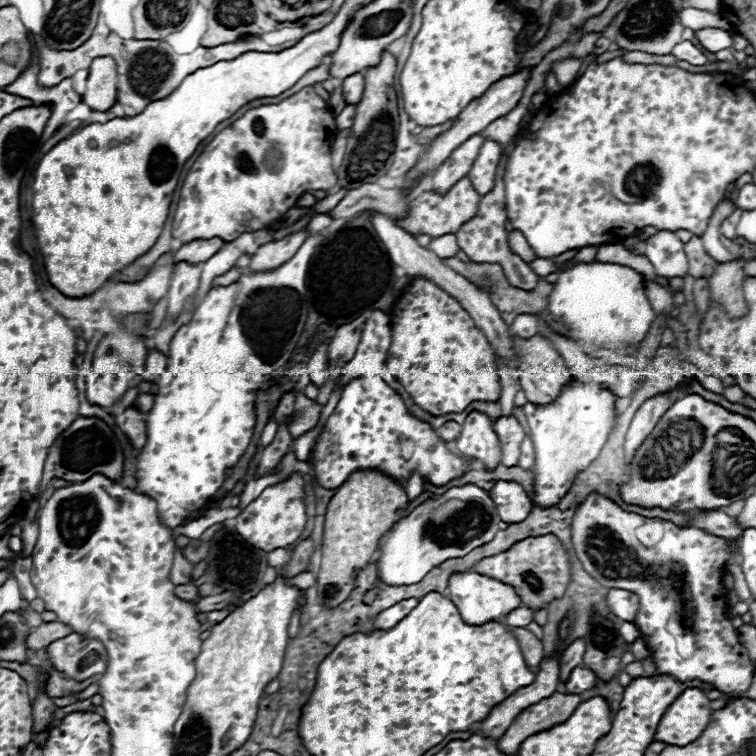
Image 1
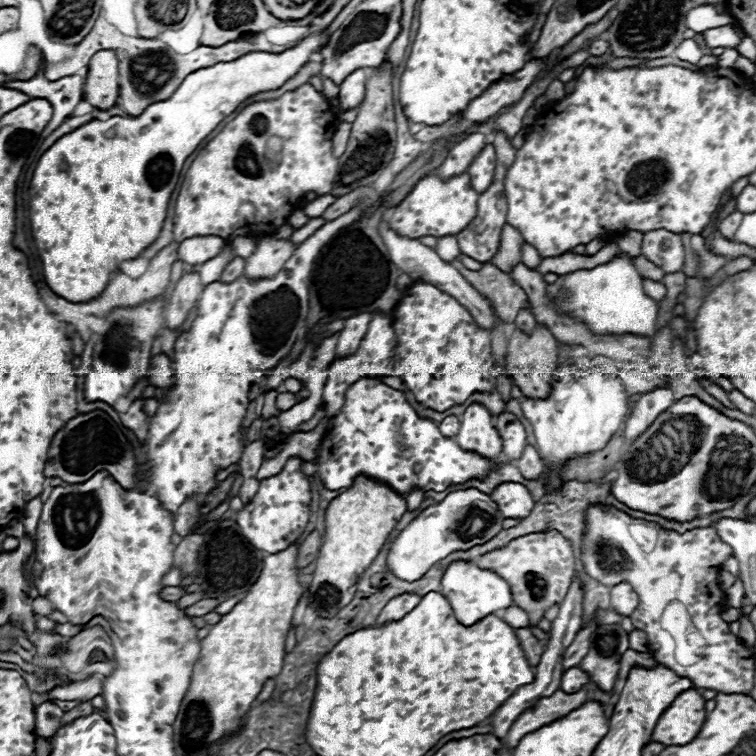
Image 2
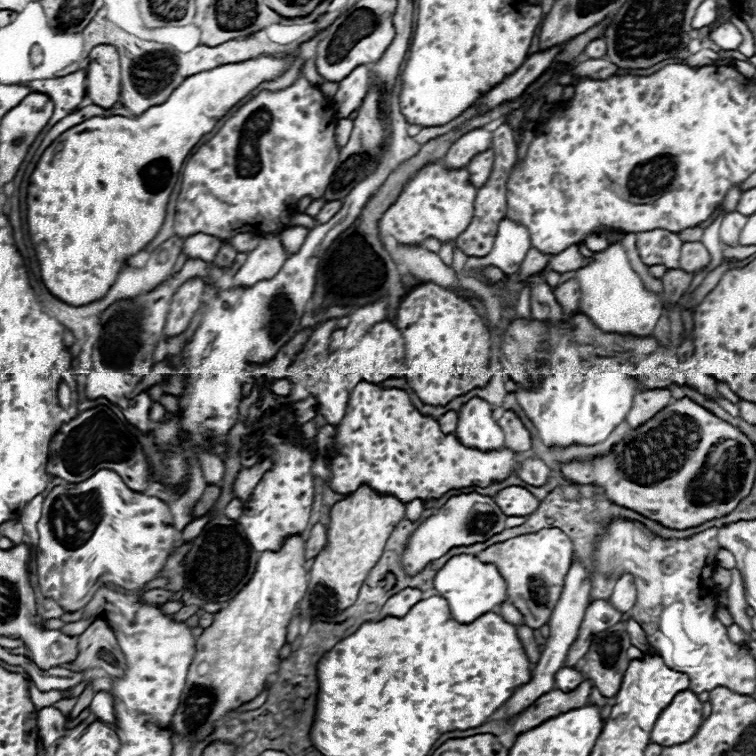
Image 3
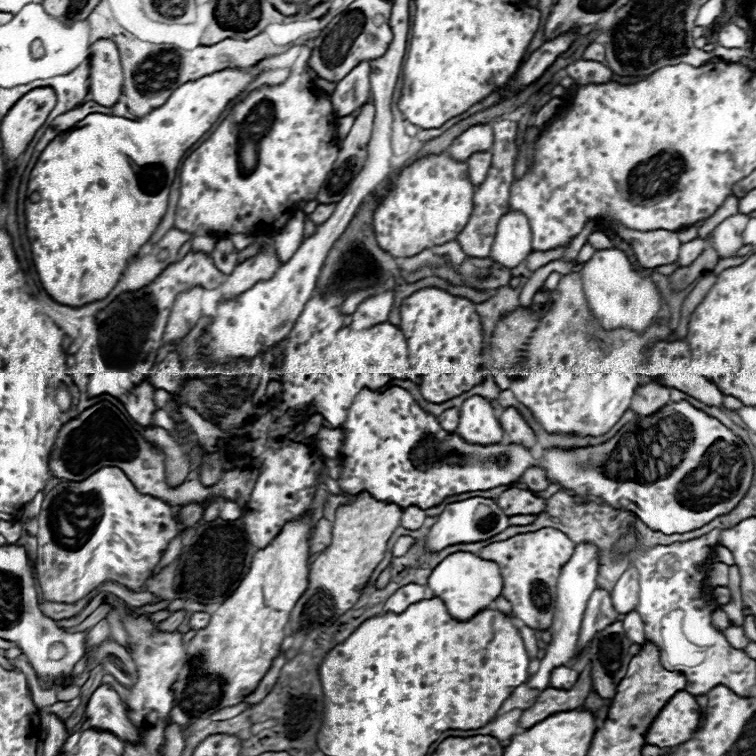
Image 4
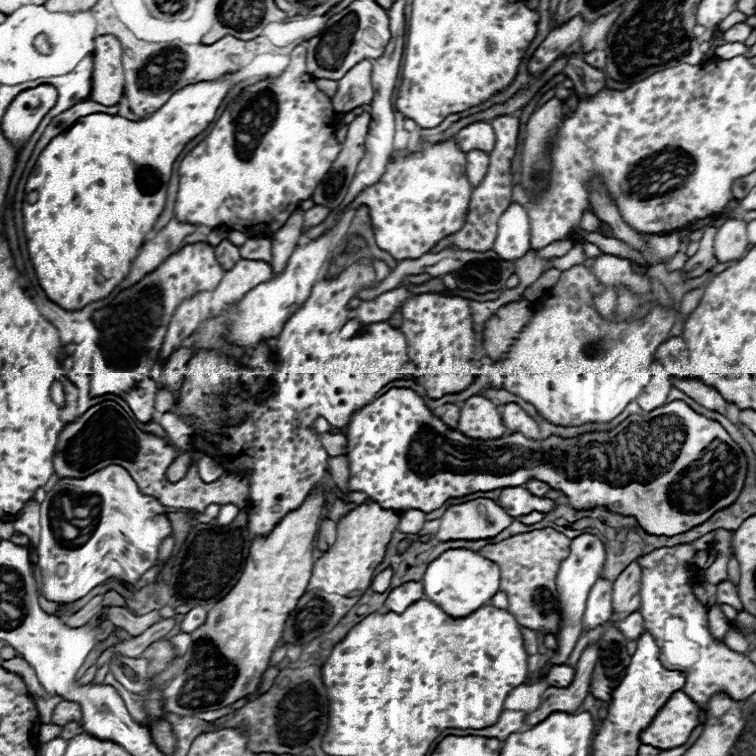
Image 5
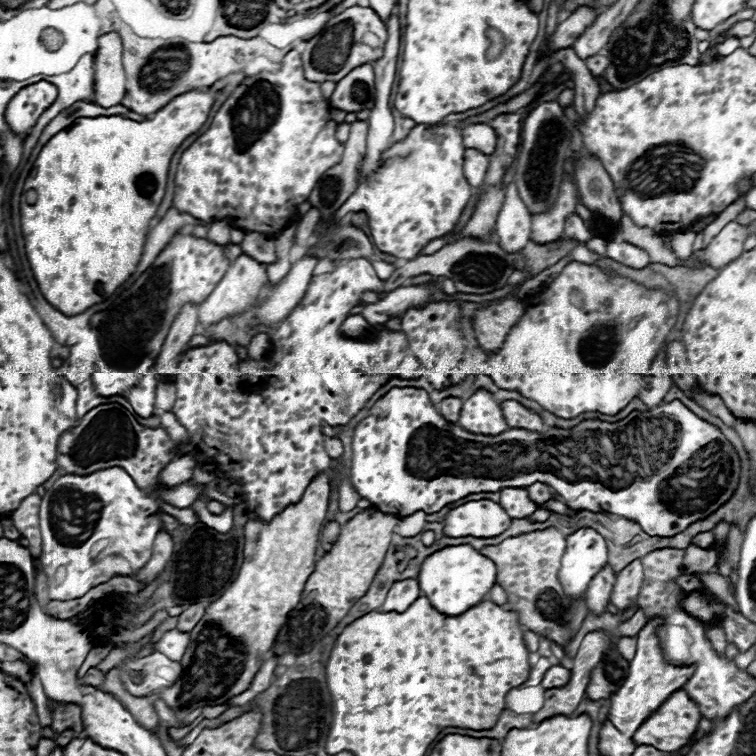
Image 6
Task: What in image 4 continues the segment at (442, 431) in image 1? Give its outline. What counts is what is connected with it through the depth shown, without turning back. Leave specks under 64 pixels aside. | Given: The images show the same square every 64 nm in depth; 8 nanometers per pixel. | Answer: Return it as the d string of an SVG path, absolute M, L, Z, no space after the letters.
M458 408L444 410L444 412L438 416L438 422L440 422L440 426L442 426L446 432L454 432L456 426L458 426Z

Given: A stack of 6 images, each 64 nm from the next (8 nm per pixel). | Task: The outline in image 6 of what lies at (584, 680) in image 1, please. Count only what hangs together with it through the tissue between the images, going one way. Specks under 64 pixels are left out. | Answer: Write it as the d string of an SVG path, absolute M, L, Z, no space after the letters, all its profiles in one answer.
M552 666L546 674L544 674L544 680L542 680L542 686L544 688L560 688L564 684L568 684L570 680L570 670L564 668L564 666Z

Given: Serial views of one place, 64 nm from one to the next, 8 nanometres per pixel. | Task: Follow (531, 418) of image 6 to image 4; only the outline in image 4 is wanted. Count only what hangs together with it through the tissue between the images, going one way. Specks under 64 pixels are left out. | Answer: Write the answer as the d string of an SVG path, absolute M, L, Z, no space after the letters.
M506 408L498 420L506 432L506 442L522 444L526 448L532 448L536 444L536 434L516 408Z

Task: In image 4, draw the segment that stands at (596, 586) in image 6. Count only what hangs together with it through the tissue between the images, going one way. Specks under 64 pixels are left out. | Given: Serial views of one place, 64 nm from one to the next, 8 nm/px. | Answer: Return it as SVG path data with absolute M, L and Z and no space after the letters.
M594 590L584 612L582 628L580 628L580 640L576 648L576 656L582 652L582 648L596 636L596 632L608 628L618 620L618 612L614 610L610 602L610 594L604 590Z

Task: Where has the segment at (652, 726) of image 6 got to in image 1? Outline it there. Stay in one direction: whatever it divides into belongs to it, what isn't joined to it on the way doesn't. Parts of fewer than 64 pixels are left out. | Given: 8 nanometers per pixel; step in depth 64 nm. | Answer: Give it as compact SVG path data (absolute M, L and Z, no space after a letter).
M686 688L664 712L654 738L666 744L686 746L704 732L710 716L708 696L700 688Z

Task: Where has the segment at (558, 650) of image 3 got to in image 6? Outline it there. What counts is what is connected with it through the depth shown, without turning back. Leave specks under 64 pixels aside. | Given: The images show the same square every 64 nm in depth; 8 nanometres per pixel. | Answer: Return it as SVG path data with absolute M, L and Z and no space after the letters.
M580 528L578 532L566 536L566 552L558 572L564 594L570 600L584 598L590 580L606 566L606 562L608 546L596 530Z

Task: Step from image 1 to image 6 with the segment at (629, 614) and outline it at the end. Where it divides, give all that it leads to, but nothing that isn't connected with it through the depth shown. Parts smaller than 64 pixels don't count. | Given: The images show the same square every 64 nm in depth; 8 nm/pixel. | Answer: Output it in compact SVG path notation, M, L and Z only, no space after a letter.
M640 560L630 562L618 576L614 582L614 590L612 590L612 604L624 612L628 606L632 606L640 594L640 586L644 580L644 572L642 572L642 564Z

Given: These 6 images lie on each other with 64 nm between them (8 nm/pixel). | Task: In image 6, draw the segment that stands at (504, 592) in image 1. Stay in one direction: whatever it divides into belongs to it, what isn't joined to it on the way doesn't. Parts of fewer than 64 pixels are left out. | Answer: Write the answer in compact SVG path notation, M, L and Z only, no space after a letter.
M468 544L446 546L426 558L418 576L418 584L422 594L432 602L434 608L438 608L446 616L460 616L472 606L480 604L492 590L492 586L496 584L496 564Z

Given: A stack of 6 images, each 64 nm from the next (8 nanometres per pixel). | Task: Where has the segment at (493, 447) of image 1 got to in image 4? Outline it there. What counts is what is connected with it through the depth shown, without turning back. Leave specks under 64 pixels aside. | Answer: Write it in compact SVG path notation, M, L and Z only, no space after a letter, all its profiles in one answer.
M472 396L460 406L460 422L456 434L470 444L498 444L504 430L494 416L492 404L482 396Z

